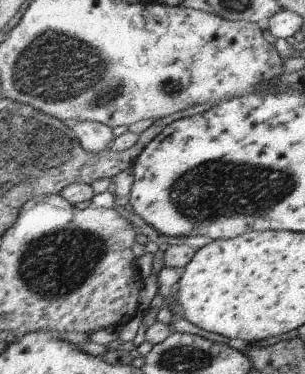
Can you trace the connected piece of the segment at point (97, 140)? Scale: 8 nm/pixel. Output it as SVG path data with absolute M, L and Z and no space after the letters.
M78 120L75 124L69 122L71 130L75 132L80 145L90 153L99 154L110 148L115 138L112 128L100 122L90 120Z

